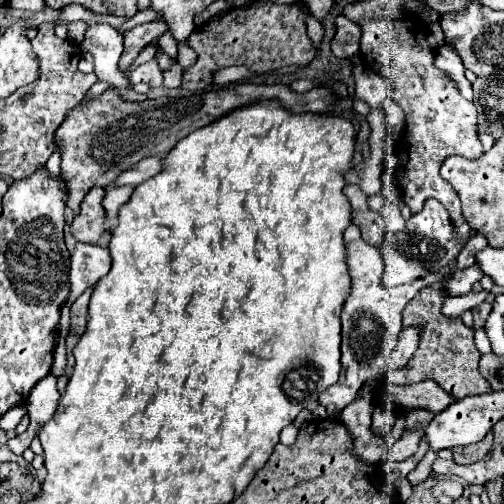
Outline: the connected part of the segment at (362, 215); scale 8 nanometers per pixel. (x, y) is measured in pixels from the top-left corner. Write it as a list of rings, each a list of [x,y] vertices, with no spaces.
[[[366,210],[366,212],[354,212],[354,224],[362,230],[362,240],[378,248],[380,240],[384,240],[386,234],[386,222],[380,214]]]

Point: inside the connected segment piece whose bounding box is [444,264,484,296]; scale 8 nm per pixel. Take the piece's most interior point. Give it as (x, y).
(462, 281)

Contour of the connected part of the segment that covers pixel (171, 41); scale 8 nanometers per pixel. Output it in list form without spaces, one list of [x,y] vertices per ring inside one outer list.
[[[170,30],[166,31],[158,38],[158,43],[171,58],[176,58],[178,55],[176,40],[174,39]]]

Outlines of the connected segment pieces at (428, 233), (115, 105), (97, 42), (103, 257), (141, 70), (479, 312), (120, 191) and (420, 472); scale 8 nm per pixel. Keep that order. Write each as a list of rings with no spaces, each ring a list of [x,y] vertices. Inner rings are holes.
[[[428,200],[420,214],[412,214],[412,218],[406,222],[406,228],[402,232],[386,236],[386,246],[388,252],[382,252],[386,264],[384,286],[398,286],[408,280],[420,278],[428,272],[436,272],[444,268],[452,258],[458,256],[464,244],[456,242],[446,208],[438,200]]]
[[[236,82],[226,88],[188,98],[156,98],[144,102],[124,102],[114,88],[108,88],[88,106],[76,106],[74,110],[70,110],[56,130],[56,144],[60,146],[62,154],[62,176],[68,184],[68,206],[74,210],[74,214],[78,214],[82,198],[92,186],[108,188],[116,180],[118,170],[126,170],[146,156],[164,156],[176,146],[178,140],[182,140],[190,132],[214,122],[234,108],[264,98],[278,98],[284,108],[292,112],[326,112],[334,110],[336,106],[336,92],[326,86],[318,86],[304,94],[298,94],[284,84],[270,86]]]
[[[108,24],[88,26],[84,40],[80,42],[80,50],[94,56],[94,74],[98,76],[98,80],[104,80],[112,86],[131,87],[118,68],[122,54],[122,34],[116,28]]]
[[[78,242],[72,252],[70,264],[70,282],[72,302],[90,286],[94,286],[110,270],[110,252],[102,246],[90,246]]]
[[[150,60],[142,66],[138,66],[132,76],[130,76],[130,82],[132,84],[140,84],[140,82],[146,82],[150,86],[160,86],[162,84],[162,72],[158,68],[158,62],[156,60]]]
[[[482,302],[480,305],[472,309],[474,326],[473,329],[477,330],[485,326],[487,317],[492,310],[492,304],[488,302]]]
[[[112,186],[112,188],[106,190],[106,196],[104,196],[102,204],[104,204],[104,210],[106,210],[106,218],[108,220],[112,220],[112,222],[116,220],[120,206],[124,206],[128,202],[132,190],[134,190],[132,186],[122,186],[122,188],[114,188]]]
[[[428,448],[428,452],[426,452],[426,456],[418,462],[418,466],[408,474],[408,480],[410,480],[410,484],[412,486],[416,486],[416,484],[420,484],[422,480],[426,480],[428,476],[430,476],[430,470],[432,470],[432,462],[438,458],[438,454],[434,454],[430,448]]]

